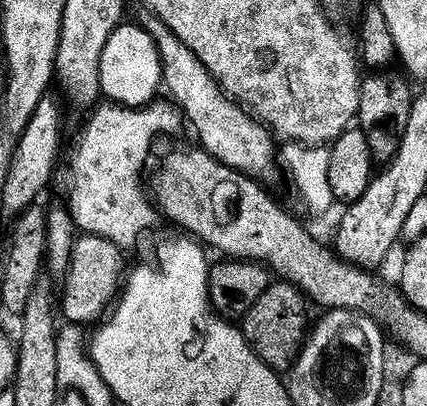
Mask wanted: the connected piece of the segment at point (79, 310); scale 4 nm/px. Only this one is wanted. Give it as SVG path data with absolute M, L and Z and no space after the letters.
M84 233L75 238L73 249L70 251L70 266L64 277L66 283L62 295L62 309L60 305L61 316L63 313L67 322L85 325L84 323L94 320L97 322L105 314L114 299L112 289L117 290L120 285L118 267L122 263L121 254L123 255L123 252L117 244L100 235Z

